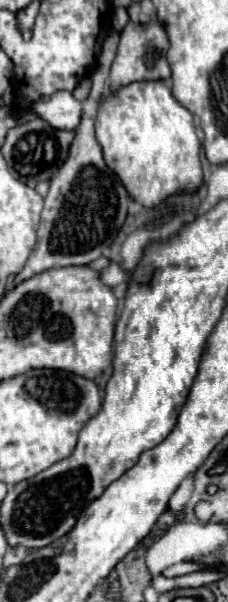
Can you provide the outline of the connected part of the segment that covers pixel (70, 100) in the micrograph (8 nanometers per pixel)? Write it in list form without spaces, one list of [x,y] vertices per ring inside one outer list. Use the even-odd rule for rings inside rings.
[[[58,91],[56,95],[40,99],[36,107],[32,107],[46,123],[62,131],[74,131],[82,121],[82,101],[74,97],[70,91]]]

